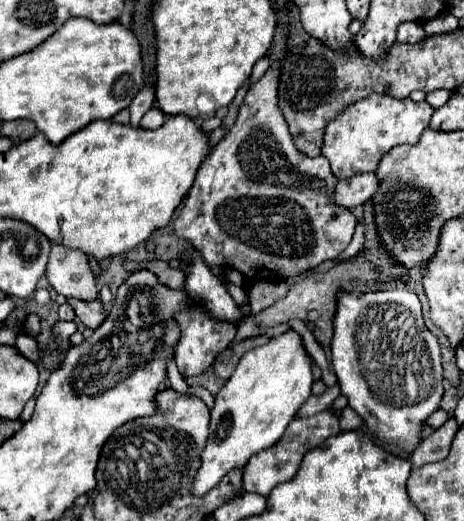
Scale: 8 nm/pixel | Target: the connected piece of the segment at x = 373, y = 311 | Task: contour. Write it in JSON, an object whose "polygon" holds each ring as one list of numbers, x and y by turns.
{"polygon":[[341,290,341,296,337,296,337,316,333,318,333,340,331,340,331,362,333,362,333,370,337,374,341,392,349,398,349,406,367,422,367,428,381,440,395,444,403,450,415,450,417,444,421,442,421,422,433,412,437,410,441,396,443,396,443,368,441,368,441,346,437,342,437,336,433,332,427,330,425,322,423,322,423,314,421,314,421,302,417,298,415,292,411,290,367,290,367,292,347,292]]}

